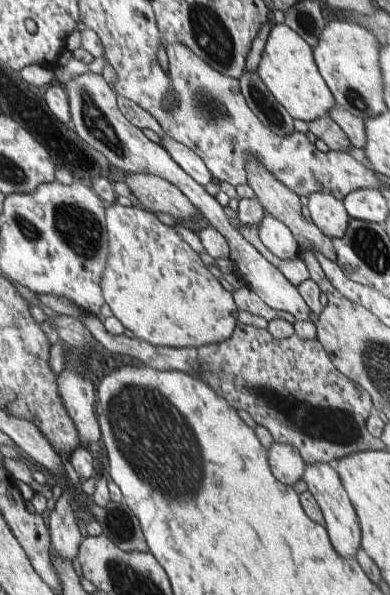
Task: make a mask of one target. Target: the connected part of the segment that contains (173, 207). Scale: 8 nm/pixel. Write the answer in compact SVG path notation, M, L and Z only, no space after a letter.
M129 173L125 175L123 182L146 210L171 214L183 222L195 220L199 216L199 210L189 202L189 198L179 188L159 176Z

